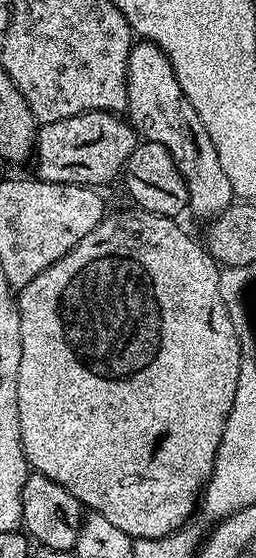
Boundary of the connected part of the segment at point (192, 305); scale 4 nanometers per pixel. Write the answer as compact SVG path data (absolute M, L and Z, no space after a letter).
M131 209L132 211L120 211L116 216L105 217L66 257L62 257L54 265L50 265L44 271L39 271L29 279L28 284L19 288L18 306L20 308L20 340L22 341L22 361L18 365L18 421L20 422L20 444L24 450L24 456L28 459L29 468L37 475L50 477L58 485L62 485L70 494L77 499L89 512L106 517L106 521L111 521L113 525L118 525L122 533L126 533L132 540L164 538L172 534L189 522L192 510L196 511L198 500L201 498L205 488L205 483L211 478L212 470L215 467L216 450L222 441L223 430L226 426L226 419L230 414L230 407L234 402L235 390L238 382L239 367L239 343L237 334L234 333L233 322L226 309L226 302L222 299L219 289L219 277L221 268L218 266L207 246L203 242L195 243L182 228L176 224L175 218L166 215L155 215L149 211Z

